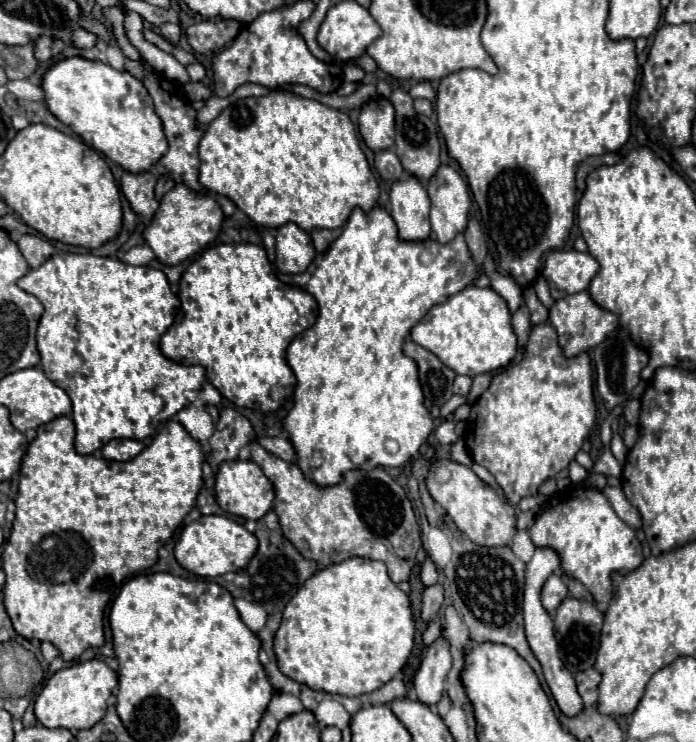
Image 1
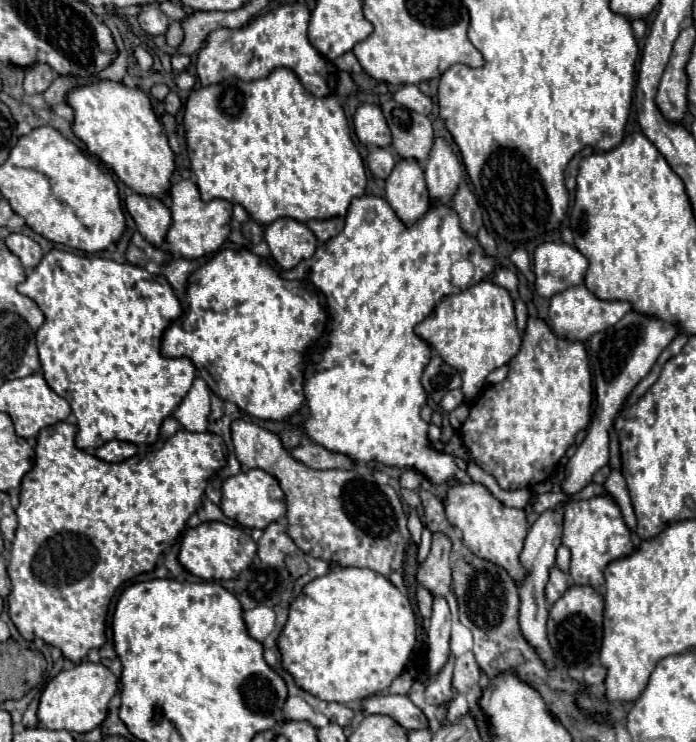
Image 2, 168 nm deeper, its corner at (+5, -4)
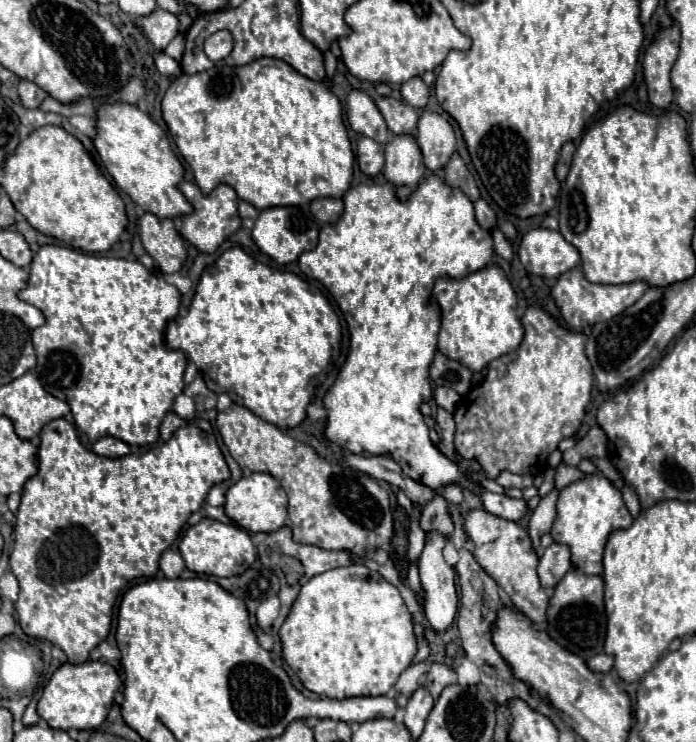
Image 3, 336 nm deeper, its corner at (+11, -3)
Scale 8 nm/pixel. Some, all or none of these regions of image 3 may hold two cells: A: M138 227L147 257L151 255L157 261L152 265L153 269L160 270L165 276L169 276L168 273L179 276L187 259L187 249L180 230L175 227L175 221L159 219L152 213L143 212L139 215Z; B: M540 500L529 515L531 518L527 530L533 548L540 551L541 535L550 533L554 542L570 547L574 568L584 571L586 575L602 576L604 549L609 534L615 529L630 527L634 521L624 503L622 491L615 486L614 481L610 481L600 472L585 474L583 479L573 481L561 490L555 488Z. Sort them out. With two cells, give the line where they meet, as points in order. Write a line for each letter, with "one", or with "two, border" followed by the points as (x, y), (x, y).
A: one
B: two, border (559, 490), (555, 504), (556, 514), (552, 521), (550, 532)

